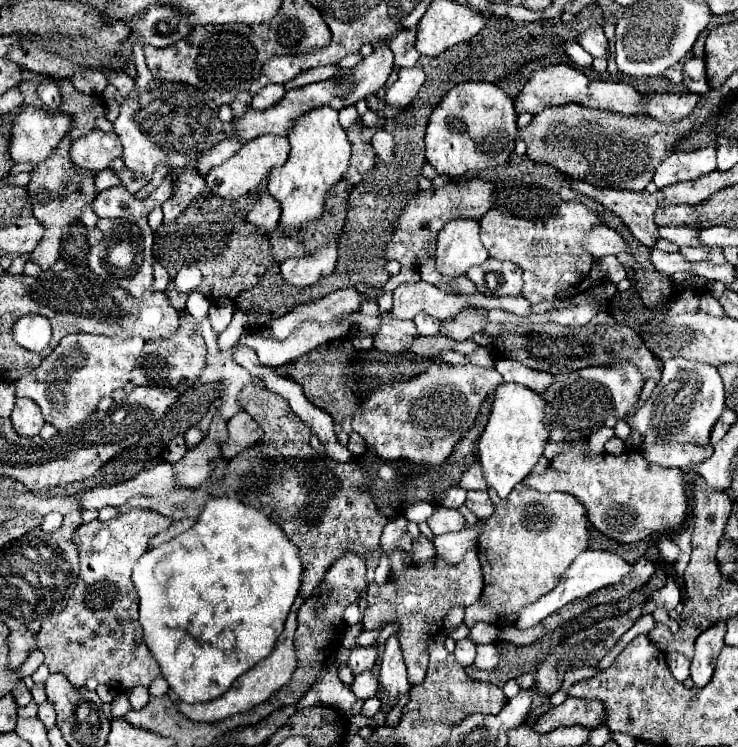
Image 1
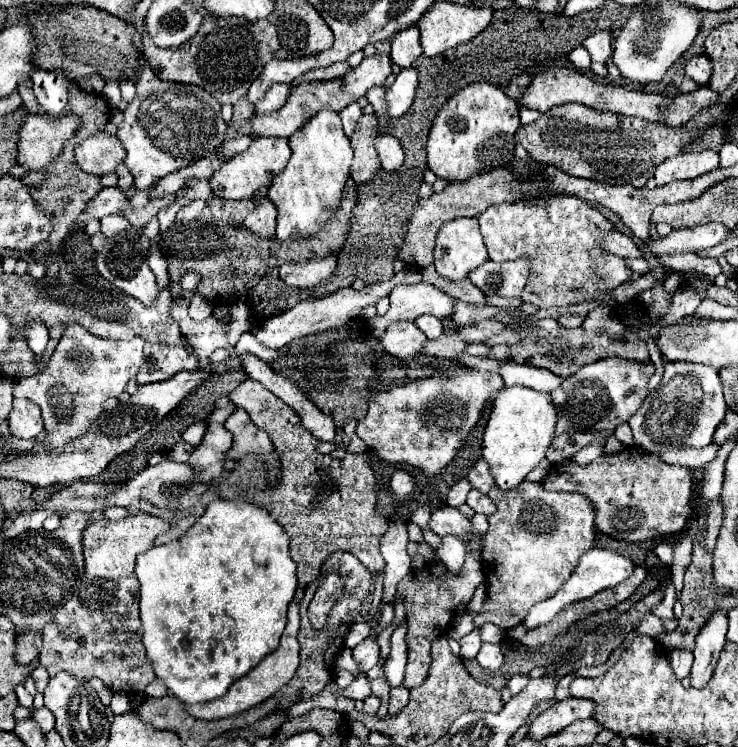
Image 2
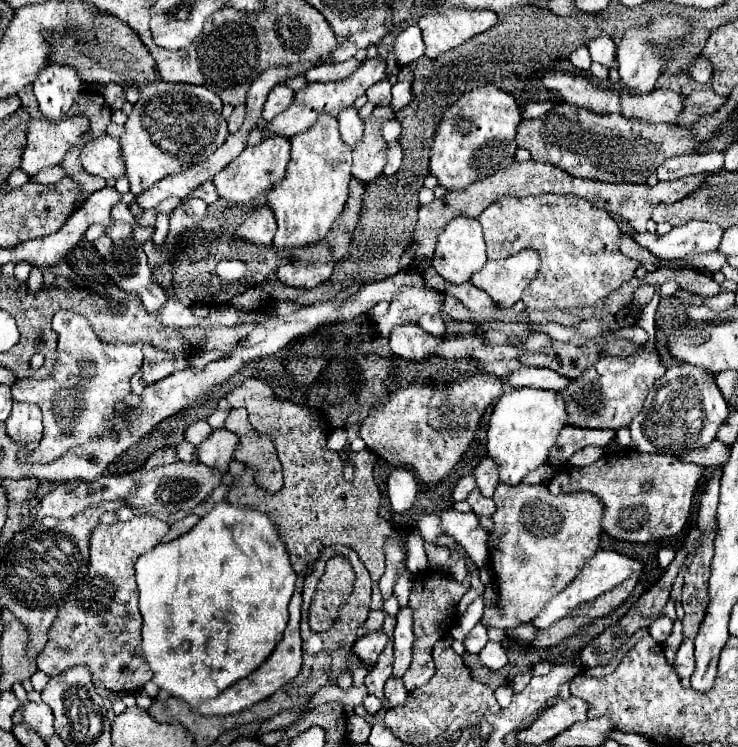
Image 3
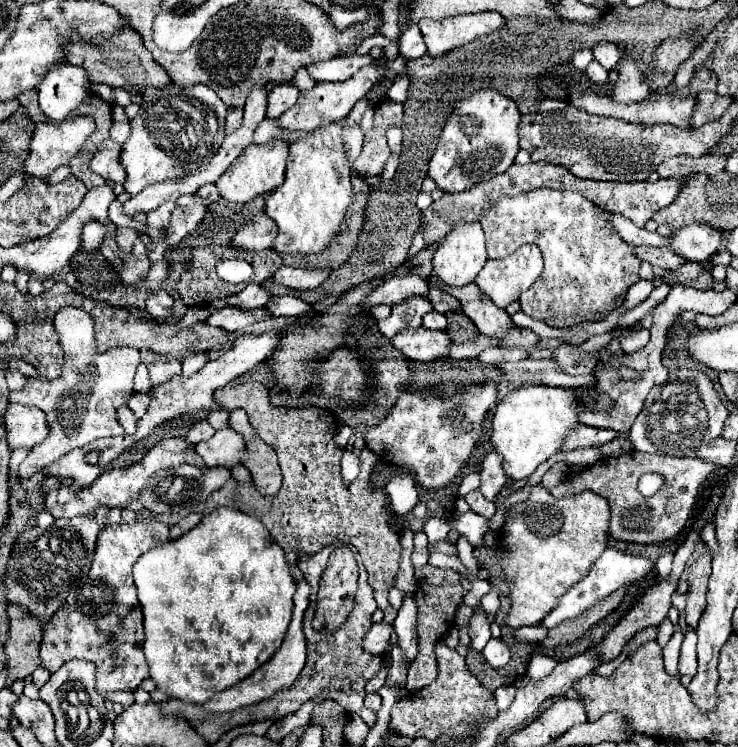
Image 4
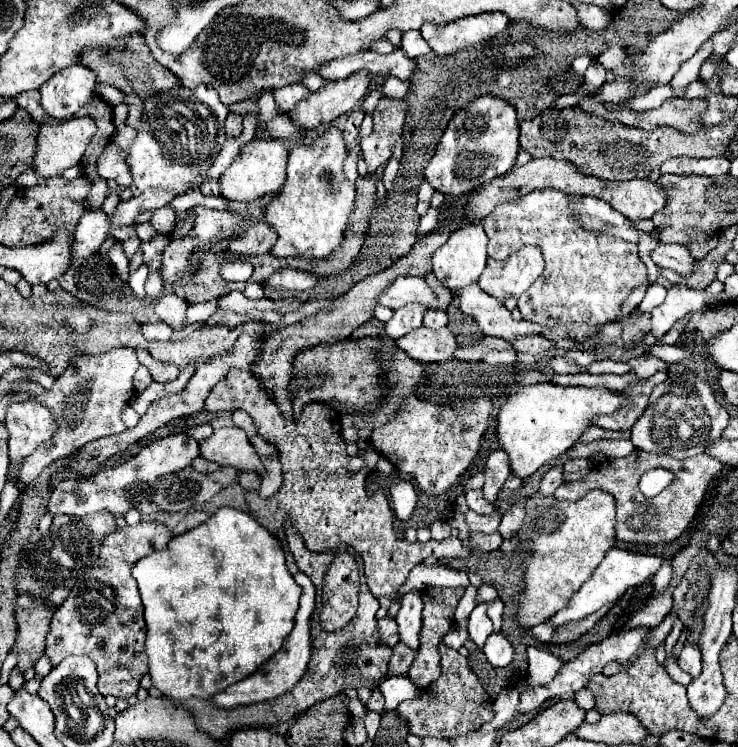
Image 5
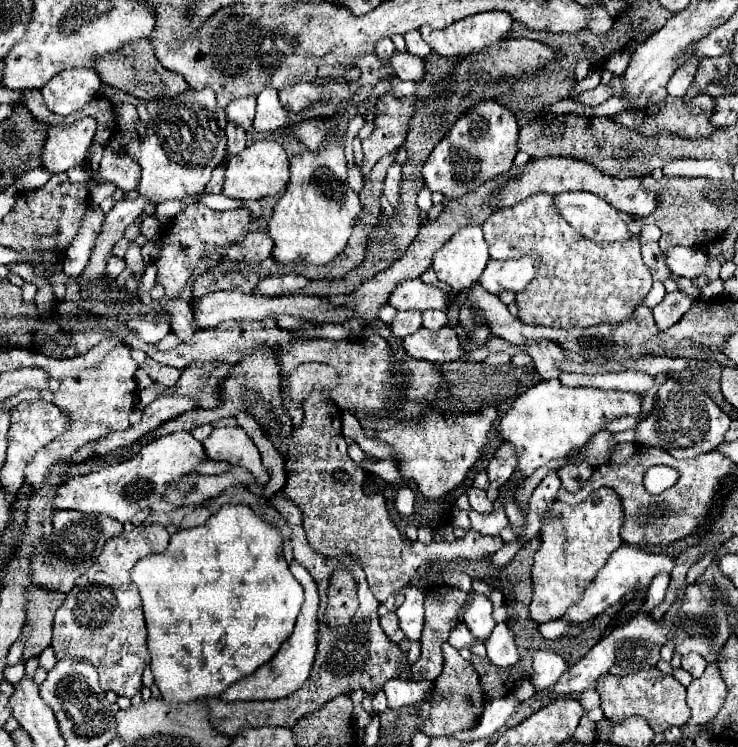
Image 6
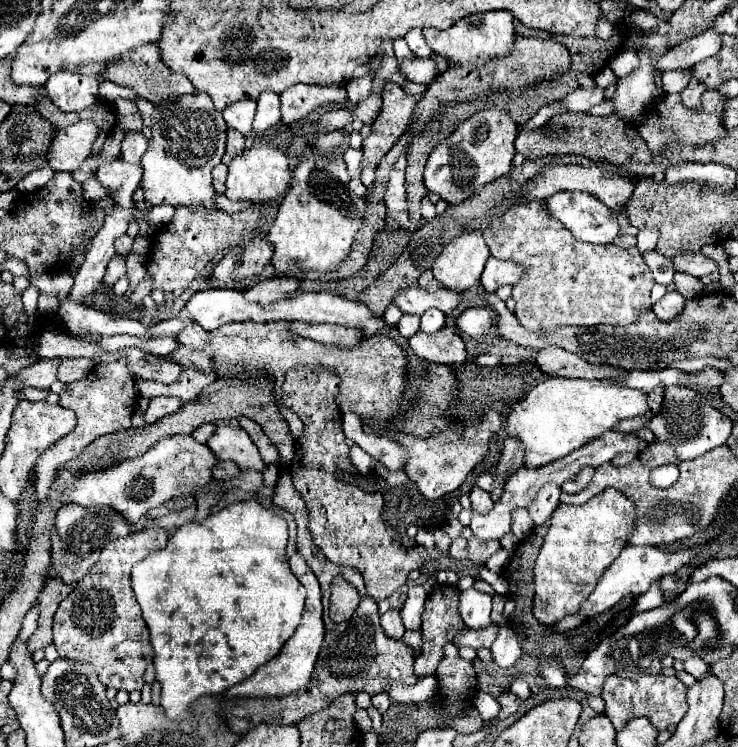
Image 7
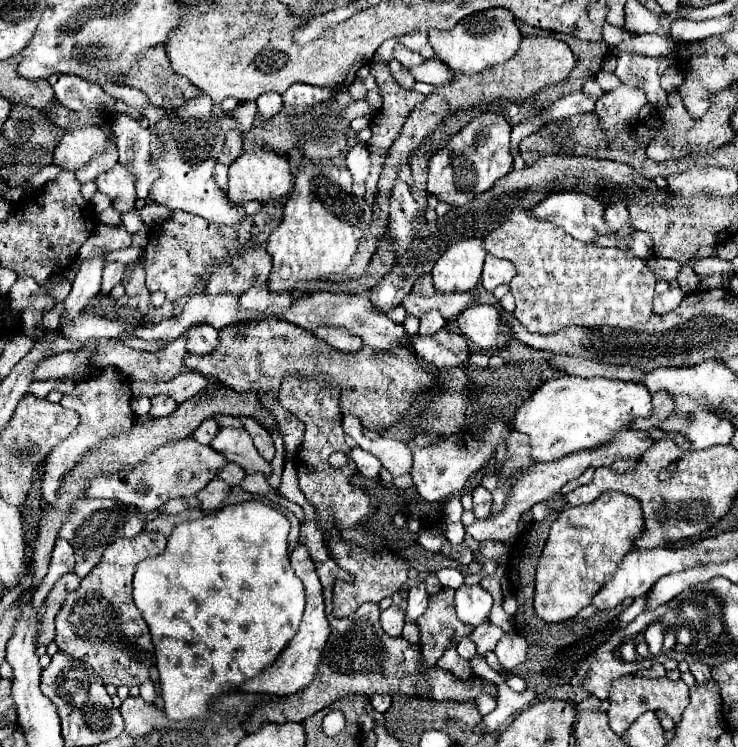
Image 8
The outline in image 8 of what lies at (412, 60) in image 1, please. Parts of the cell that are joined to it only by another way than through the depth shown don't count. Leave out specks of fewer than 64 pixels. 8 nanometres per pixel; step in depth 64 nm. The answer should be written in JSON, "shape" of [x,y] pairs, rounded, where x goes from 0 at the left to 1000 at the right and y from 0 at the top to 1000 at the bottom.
{"shape":[[[556,43],[556,46],[545,48],[542,56],[545,56],[550,64],[556,64],[558,70],[566,70],[566,72],[575,75],[575,78],[585,78],[585,75],[588,75],[588,67],[583,64],[580,48],[577,48],[575,43]]]}

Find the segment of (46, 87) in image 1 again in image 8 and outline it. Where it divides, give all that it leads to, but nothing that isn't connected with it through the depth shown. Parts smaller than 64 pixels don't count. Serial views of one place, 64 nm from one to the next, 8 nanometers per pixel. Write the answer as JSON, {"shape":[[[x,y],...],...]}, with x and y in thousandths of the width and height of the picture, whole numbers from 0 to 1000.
{"shape":[[[73,99],[65,110],[73,120],[76,137],[92,147],[111,150],[125,145],[146,145],[146,150],[154,150],[154,131],[141,126],[138,118],[122,107],[95,99]]]}

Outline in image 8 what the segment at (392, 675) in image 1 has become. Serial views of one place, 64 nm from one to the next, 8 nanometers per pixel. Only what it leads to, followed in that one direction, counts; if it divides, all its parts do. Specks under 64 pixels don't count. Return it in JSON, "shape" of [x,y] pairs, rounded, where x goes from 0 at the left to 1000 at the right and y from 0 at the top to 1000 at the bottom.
{"shape":[[[566,779],[561,787],[553,790],[553,814],[550,814],[550,833],[564,835],[564,830],[569,827],[569,822],[577,817],[580,809],[580,795],[575,790],[575,779]]]}

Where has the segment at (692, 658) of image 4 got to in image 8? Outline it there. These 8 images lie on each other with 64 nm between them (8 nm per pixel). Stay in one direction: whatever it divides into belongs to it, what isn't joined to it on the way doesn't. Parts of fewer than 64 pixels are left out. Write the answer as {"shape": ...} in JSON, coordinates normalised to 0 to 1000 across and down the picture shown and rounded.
{"shape":[[[935,886],[935,900],[940,902],[943,913],[946,916],[954,916],[957,910],[962,910],[962,894],[957,889],[949,889],[949,886]]]}

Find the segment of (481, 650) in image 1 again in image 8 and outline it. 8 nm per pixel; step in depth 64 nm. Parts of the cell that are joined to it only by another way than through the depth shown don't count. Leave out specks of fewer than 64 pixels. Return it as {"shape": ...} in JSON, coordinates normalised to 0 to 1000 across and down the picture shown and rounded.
{"shape":[[[686,846],[675,857],[675,862],[669,867],[669,876],[675,878],[675,886],[683,897],[694,897],[713,884],[713,870],[715,870],[715,859],[705,849]]]}

